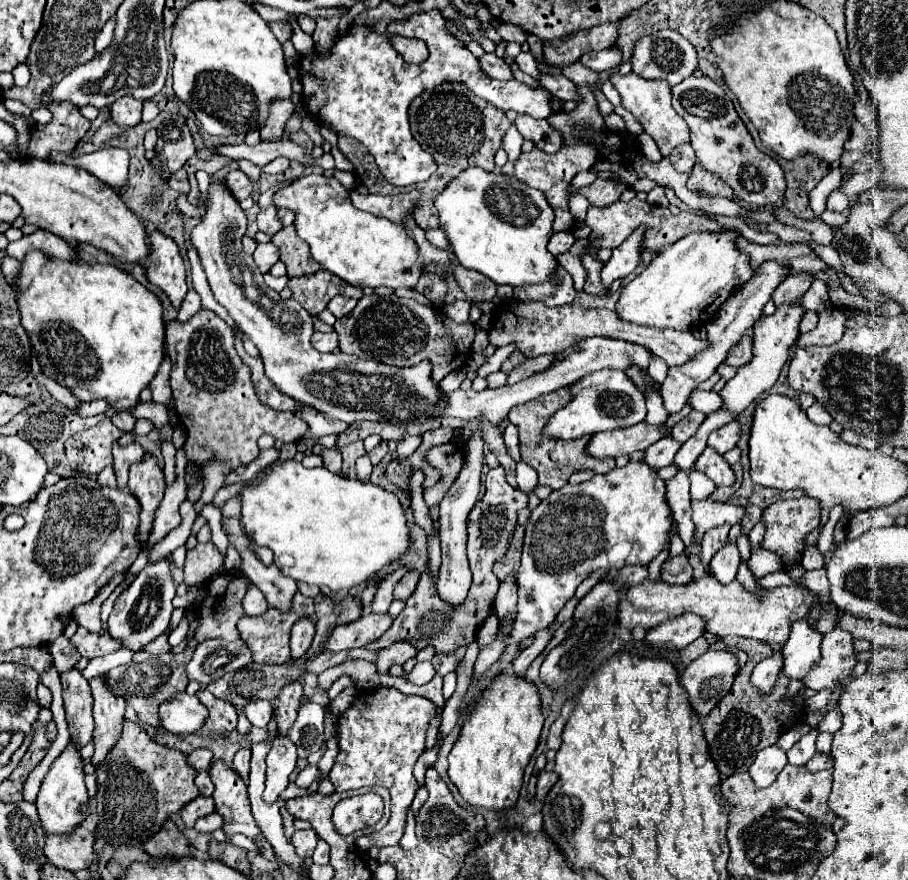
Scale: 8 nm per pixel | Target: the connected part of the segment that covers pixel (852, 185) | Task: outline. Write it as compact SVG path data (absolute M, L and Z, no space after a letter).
M874 166L872 170L868 172L862 172L862 174L854 174L846 184L844 184L844 194L848 194L850 198L854 198L856 194L864 192L864 190L870 190L874 186L880 186L880 166Z

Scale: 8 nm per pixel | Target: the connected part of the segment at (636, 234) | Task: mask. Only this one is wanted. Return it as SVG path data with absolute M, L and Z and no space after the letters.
M644 226L636 228L618 248L612 250L612 258L602 268L602 284L610 286L616 278L628 276L638 264L644 250Z

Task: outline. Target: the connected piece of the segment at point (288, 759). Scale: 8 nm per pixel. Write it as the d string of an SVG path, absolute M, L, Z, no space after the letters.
M278 736L272 740L272 748L266 758L266 802L278 802L278 794L288 786L288 778L296 768L296 746L288 736Z

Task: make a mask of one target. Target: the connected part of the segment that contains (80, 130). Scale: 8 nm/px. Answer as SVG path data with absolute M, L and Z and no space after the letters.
M48 104L48 110L52 112L48 130L30 130L28 156L32 158L46 160L52 152L72 154L92 126L74 104Z

